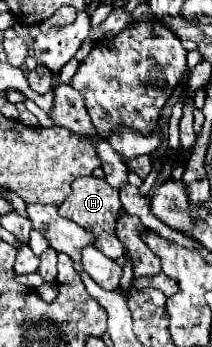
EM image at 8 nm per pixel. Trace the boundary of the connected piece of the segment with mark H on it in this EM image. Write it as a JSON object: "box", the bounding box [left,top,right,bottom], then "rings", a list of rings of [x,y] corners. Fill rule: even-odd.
{"box":[60,176,124,258],"rings":[[[82,176],[76,178],[72,182],[72,192],[68,194],[68,198],[60,204],[60,216],[76,222],[78,226],[86,228],[88,232],[92,232],[96,236],[96,248],[100,252],[104,252],[108,258],[120,258],[124,256],[124,246],[122,242],[116,238],[114,230],[112,230],[112,222],[116,222],[116,216],[120,212],[122,204],[120,204],[120,196],[118,190],[112,188],[104,178],[96,178],[96,176]]]}

